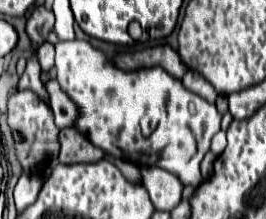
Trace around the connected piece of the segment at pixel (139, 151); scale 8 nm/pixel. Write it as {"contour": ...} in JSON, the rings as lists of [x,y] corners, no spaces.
{"contour":[[[55,32],[47,40],[57,50],[55,68],[59,86],[79,110],[73,126],[91,144],[103,148],[113,158],[169,170],[183,184],[201,184],[199,164],[209,152],[211,138],[221,128],[221,114],[215,104],[187,90],[181,80],[171,78],[171,74],[167,76],[159,66],[155,70],[123,72],[87,40],[61,42]]]}

